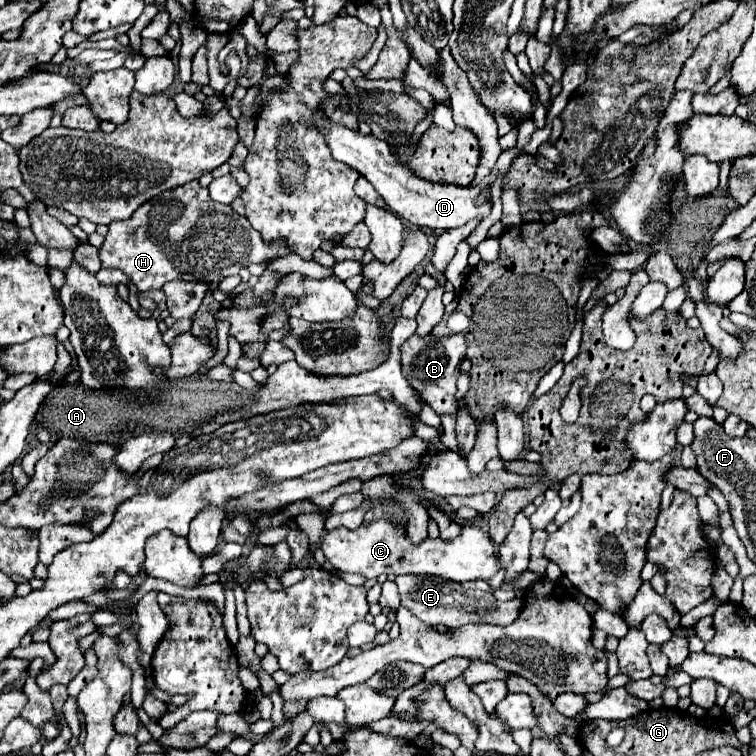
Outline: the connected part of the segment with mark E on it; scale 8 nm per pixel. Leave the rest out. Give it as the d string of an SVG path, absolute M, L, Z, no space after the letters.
M397 576L395 578L401 594L401 604L409 608L417 618L431 626L447 626L451 630L467 626L467 624L495 624L507 626L517 620L523 600L513 598L509 602L501 602L493 596L493 592L471 592L465 594L463 586L453 580L443 580L441 576Z

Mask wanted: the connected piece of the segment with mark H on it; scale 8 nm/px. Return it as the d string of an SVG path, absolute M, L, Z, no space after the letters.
M187 182L151 198L131 220L115 220L99 248L103 268L121 270L137 290L161 290L171 280L203 280L207 284L237 274L247 264L261 264L289 254L283 242L265 244L245 216L209 198L199 182Z

